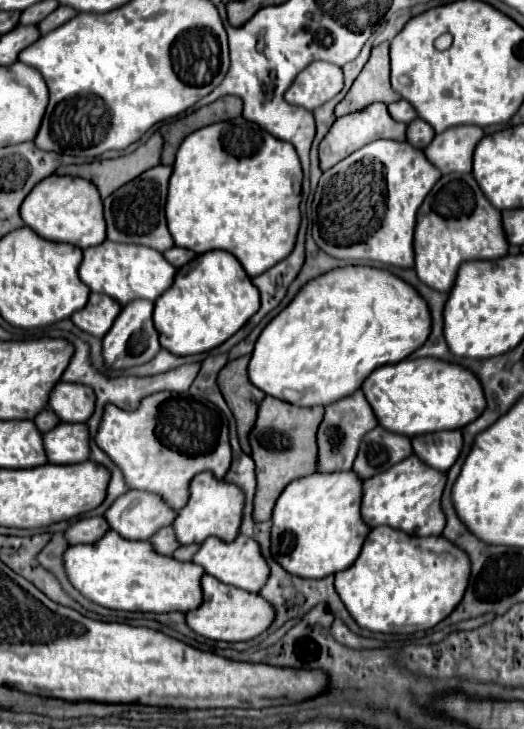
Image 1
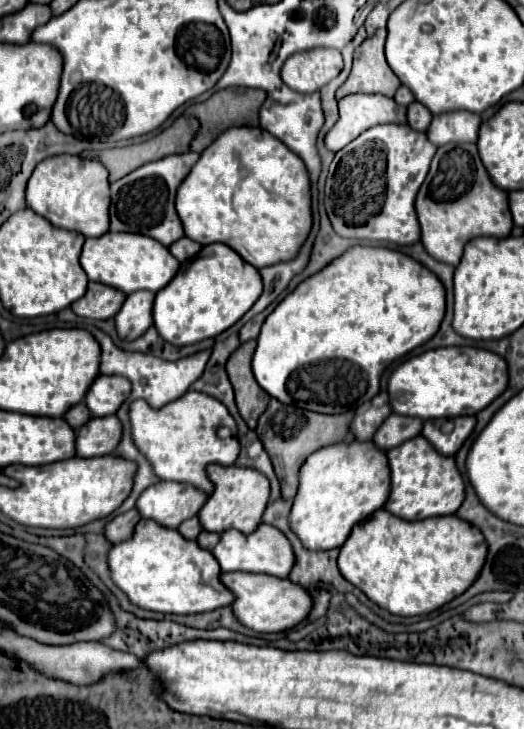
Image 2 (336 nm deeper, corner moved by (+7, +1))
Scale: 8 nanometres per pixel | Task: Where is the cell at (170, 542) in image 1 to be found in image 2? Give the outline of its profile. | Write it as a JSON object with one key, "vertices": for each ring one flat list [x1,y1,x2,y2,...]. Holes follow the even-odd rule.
{"vertices":[[191,517,187,521,183,521,179,525,179,533,185,537,185,539,197,539,197,535,203,531,201,523,199,523,199,517]]}

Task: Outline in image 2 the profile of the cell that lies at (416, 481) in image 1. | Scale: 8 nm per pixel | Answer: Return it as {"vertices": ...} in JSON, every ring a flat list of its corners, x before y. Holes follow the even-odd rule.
{"vertices":[[417,435,399,447,387,451,391,467,391,495,385,509,401,519,427,519,435,515,457,513,465,499,465,483,455,465,455,457,445,457,435,451,435,447]]}

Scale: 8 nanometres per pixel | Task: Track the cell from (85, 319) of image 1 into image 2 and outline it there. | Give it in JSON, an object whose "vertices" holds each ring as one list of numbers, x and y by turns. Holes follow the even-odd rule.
{"vertices":[[89,283,87,293,71,305,71,309,79,317,89,319,109,319,121,309,127,295,123,291,115,291,115,287,103,287,103,283]]}

